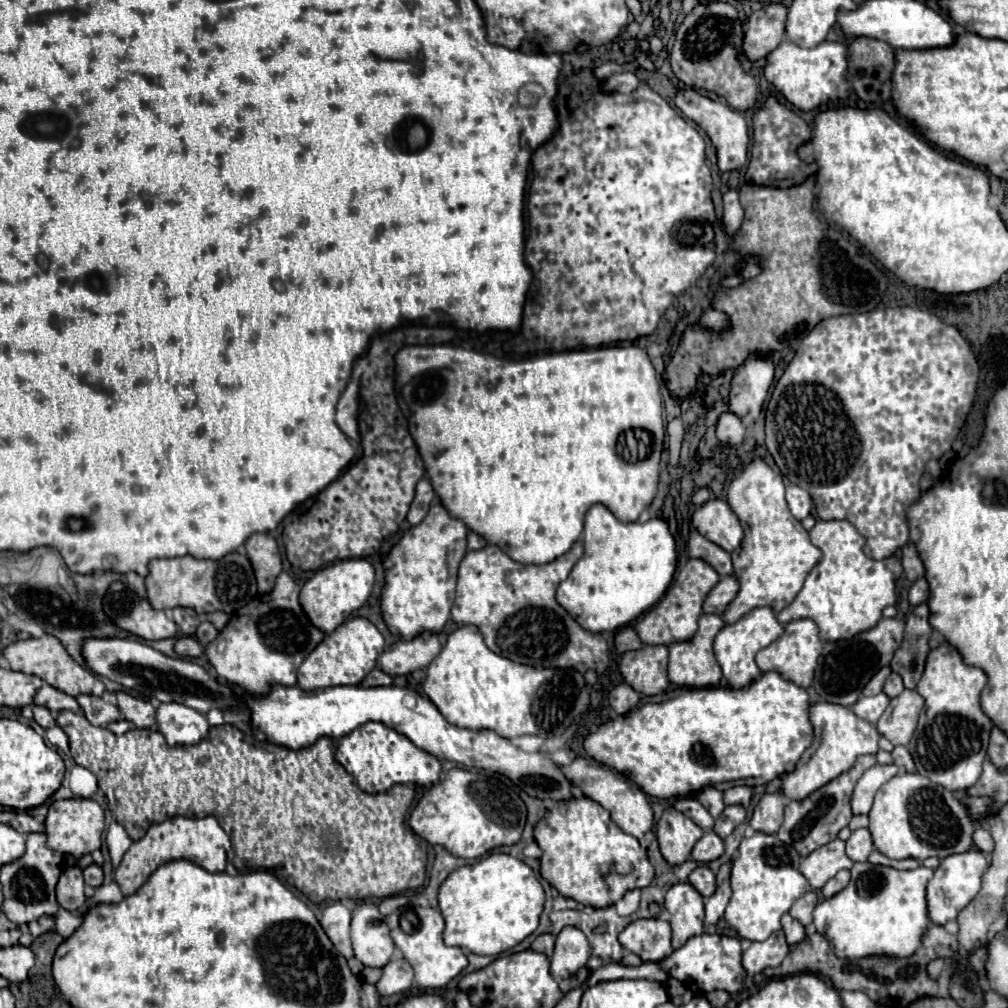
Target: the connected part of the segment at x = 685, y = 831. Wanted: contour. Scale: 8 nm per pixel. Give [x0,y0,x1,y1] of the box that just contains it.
[656,807,704,865]

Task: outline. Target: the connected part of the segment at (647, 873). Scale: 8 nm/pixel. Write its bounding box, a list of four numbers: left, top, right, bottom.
[534,797,654,907]

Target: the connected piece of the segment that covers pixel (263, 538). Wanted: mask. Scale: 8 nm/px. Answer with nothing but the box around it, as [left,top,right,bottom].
[246,533,282,593]

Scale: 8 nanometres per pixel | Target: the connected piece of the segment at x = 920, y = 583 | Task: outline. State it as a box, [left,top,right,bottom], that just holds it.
[908,577,930,605]

